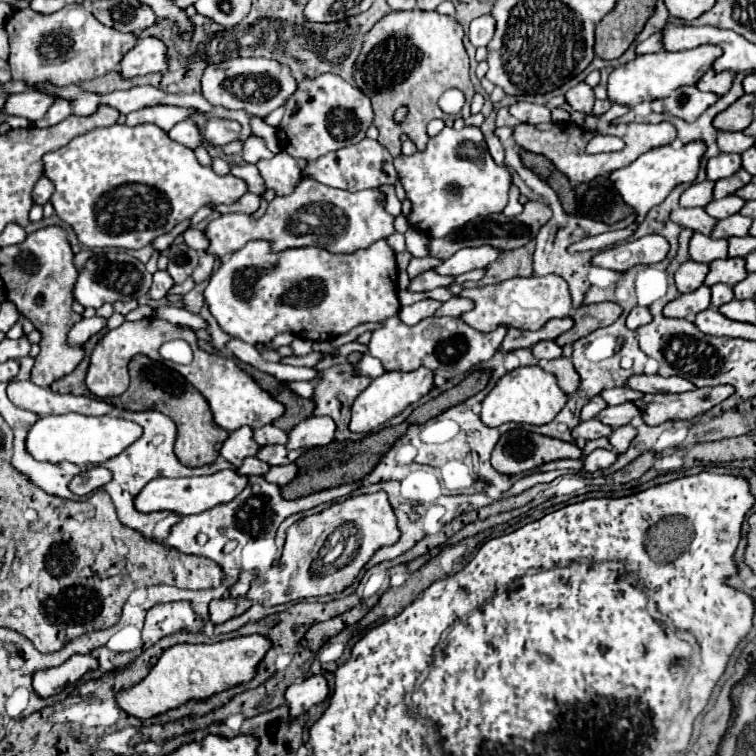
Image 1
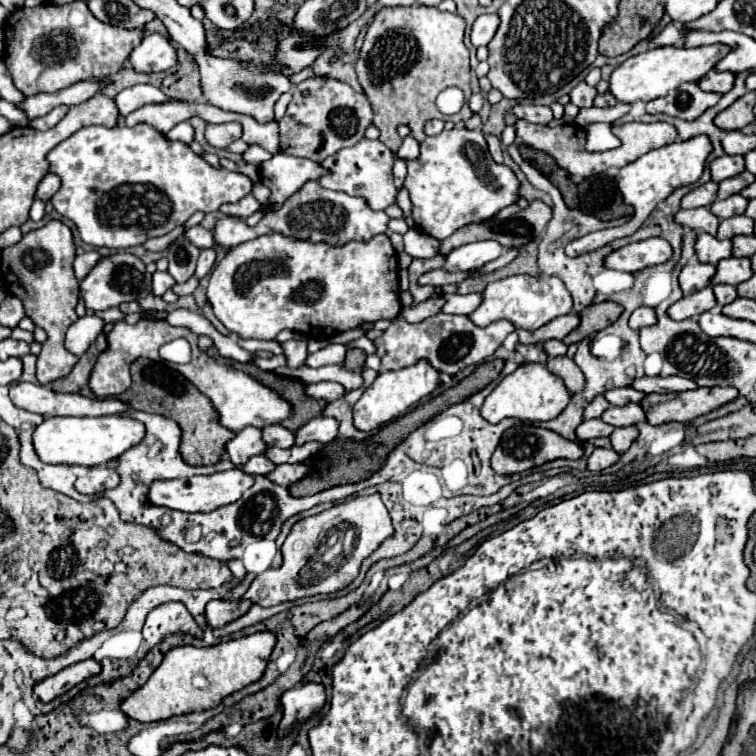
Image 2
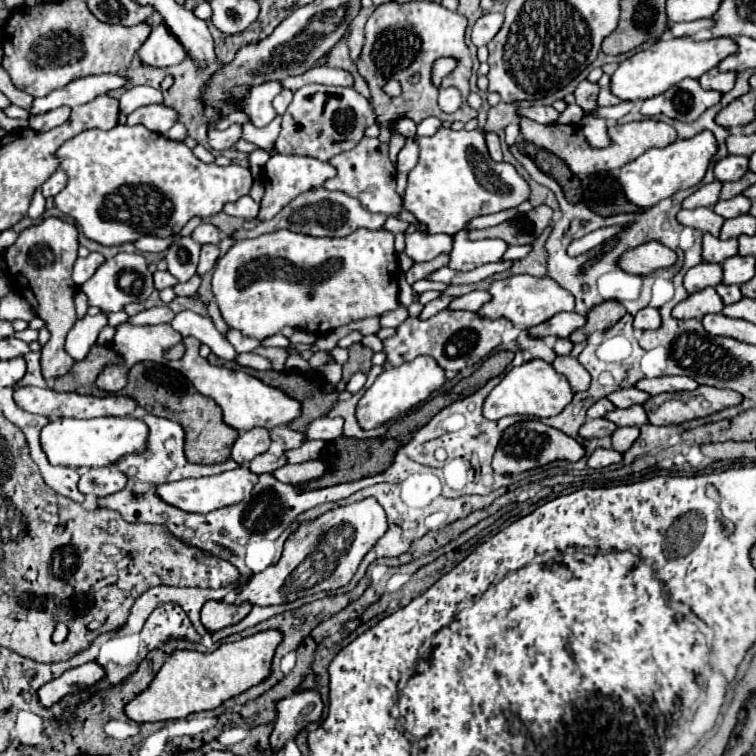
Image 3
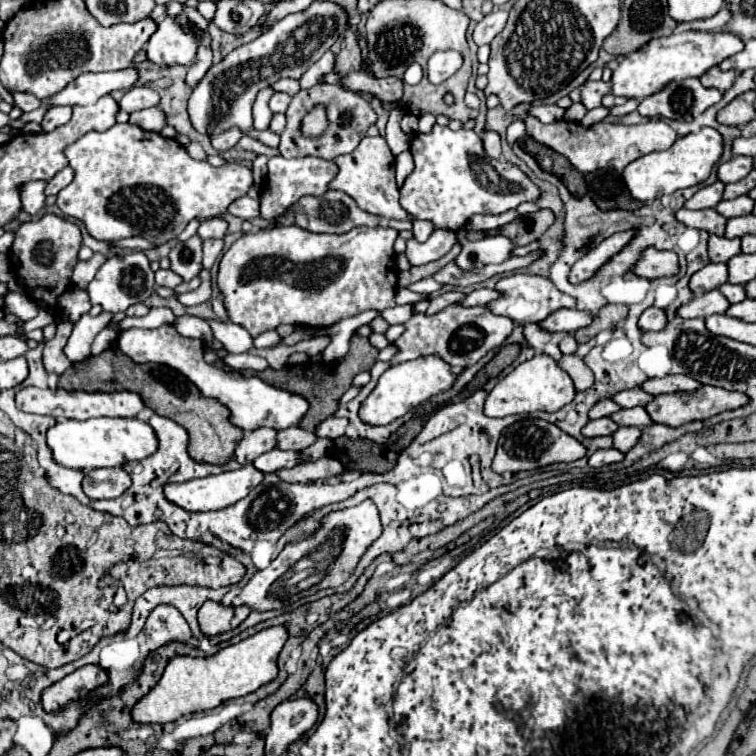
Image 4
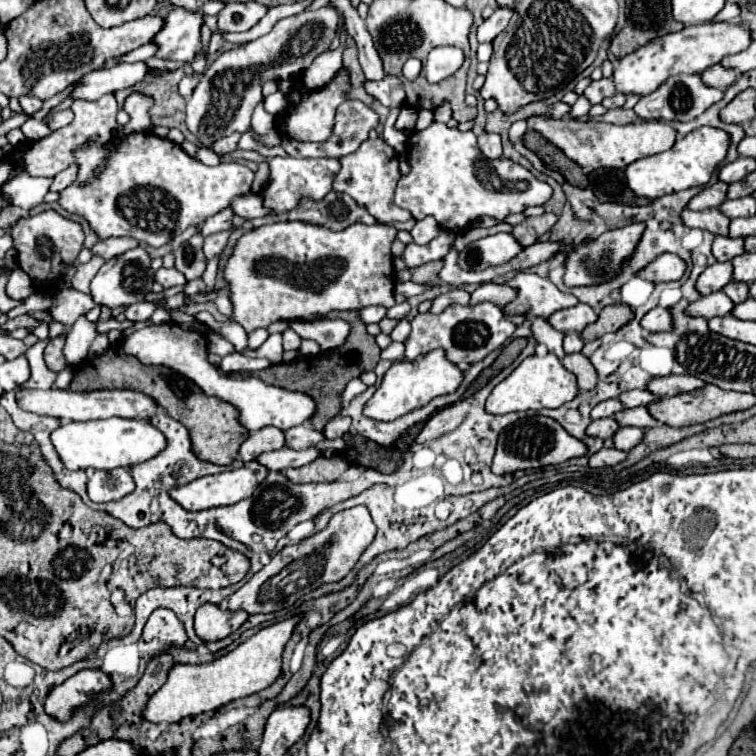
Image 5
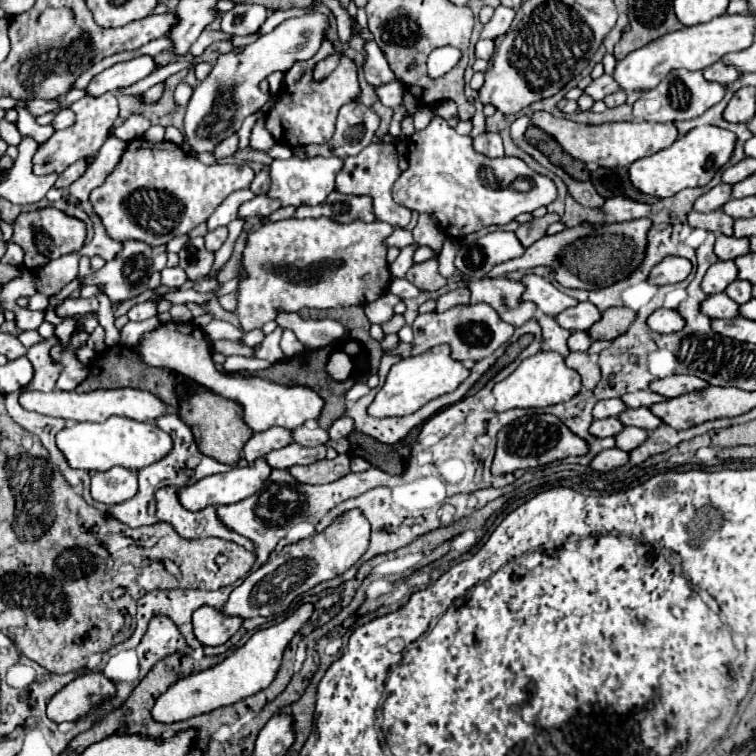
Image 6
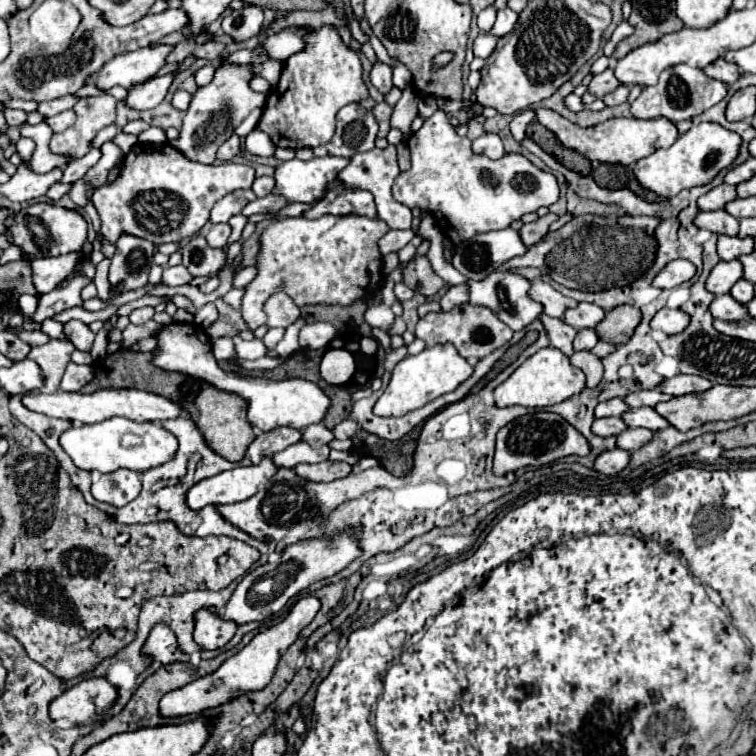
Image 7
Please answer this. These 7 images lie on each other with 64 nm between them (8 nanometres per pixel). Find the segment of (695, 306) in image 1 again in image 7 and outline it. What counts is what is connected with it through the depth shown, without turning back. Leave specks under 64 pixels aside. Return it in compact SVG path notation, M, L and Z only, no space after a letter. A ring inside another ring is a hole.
M722 294L718 296L712 304L710 304L710 312L714 318L720 320L732 320L732 322L740 322L740 320L754 320L748 312L744 304L738 304L738 300L734 300L730 294Z

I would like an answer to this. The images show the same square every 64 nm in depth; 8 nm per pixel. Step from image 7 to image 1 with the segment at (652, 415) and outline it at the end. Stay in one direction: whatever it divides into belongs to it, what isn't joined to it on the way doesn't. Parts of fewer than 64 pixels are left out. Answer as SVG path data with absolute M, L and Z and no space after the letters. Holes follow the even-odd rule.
M626 402L626 404L618 404L618 406L608 406L604 408L600 414L598 414L598 420L612 426L612 428L620 428L620 426L626 426L630 424L632 418L640 416L642 412L638 412L638 408L634 408L632 402Z

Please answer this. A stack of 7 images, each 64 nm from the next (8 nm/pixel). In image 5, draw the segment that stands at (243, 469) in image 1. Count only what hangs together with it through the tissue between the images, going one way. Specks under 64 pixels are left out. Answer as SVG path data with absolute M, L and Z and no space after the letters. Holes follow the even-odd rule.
M278 448L272 452L266 452L258 458L260 464L264 464L268 470L286 470L290 466L298 468L298 466L306 466L310 462L314 462L322 452L318 448L306 448L306 450L294 450L294 448Z

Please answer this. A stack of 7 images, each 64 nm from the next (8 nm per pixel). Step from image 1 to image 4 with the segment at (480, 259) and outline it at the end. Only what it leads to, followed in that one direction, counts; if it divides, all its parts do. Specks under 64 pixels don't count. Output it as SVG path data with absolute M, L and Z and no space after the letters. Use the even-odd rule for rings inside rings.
M462 232L456 234L458 242L462 244L462 252L456 258L456 264L462 270L474 270L482 268L486 264L500 264L512 256L512 250L516 248L512 240L506 240L506 236L486 236L484 240L468 242L462 238Z

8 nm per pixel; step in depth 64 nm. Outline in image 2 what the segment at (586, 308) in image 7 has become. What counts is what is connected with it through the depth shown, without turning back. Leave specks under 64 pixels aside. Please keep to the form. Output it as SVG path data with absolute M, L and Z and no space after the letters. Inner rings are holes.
M570 312L566 316L558 316L554 320L550 320L550 324L544 324L542 328L530 332L530 330L518 330L518 336L520 336L520 342L522 344L538 344L538 342L546 342L546 340L562 340L566 338L574 328L578 328L580 320L578 320L578 314Z

